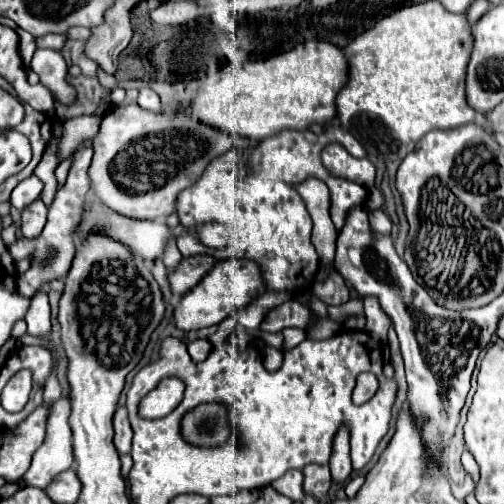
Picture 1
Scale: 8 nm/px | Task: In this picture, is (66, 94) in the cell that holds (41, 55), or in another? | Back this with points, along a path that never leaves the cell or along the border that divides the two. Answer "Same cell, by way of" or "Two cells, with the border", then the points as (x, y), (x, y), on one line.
Same cell, by way of (45, 76)

